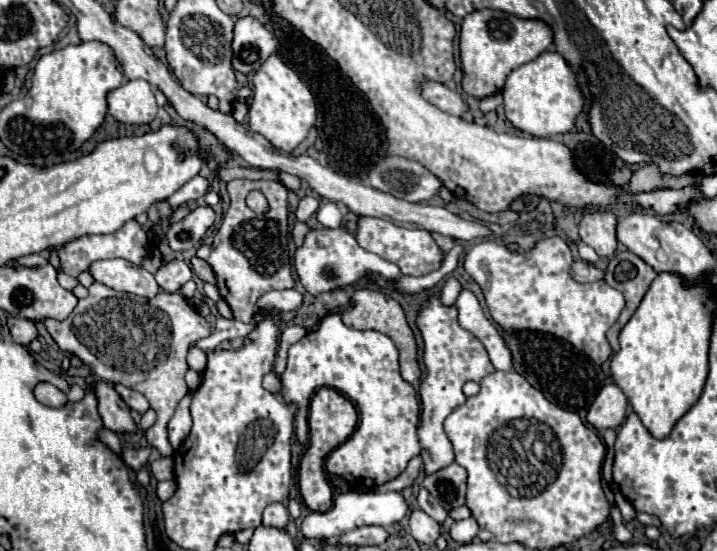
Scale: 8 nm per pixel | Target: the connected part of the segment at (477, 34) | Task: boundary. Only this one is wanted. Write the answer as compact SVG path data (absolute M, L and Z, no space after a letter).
M502 10L470 12L460 28L460 58L462 58L462 90L478 100L498 94L504 88L508 74L546 52L554 42L552 28L538 18L518 18Z

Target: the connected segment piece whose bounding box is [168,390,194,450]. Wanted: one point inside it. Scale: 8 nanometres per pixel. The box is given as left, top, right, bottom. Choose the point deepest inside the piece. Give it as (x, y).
(179, 427)

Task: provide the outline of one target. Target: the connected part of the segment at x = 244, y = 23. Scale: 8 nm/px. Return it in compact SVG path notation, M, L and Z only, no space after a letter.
M240 16L234 26L234 68L244 74L256 72L278 50L278 40L254 16Z

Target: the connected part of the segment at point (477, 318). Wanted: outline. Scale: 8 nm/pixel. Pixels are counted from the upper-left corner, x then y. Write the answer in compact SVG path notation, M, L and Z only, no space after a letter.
M464 288L456 300L456 308L458 308L458 322L462 328L474 332L482 344L486 346L492 364L496 366L496 370L504 370L504 372L512 372L512 356L510 356L510 348L506 348L506 342L502 340L498 326L494 322L490 322L484 314L484 310L480 308L478 298L474 296L472 290Z

